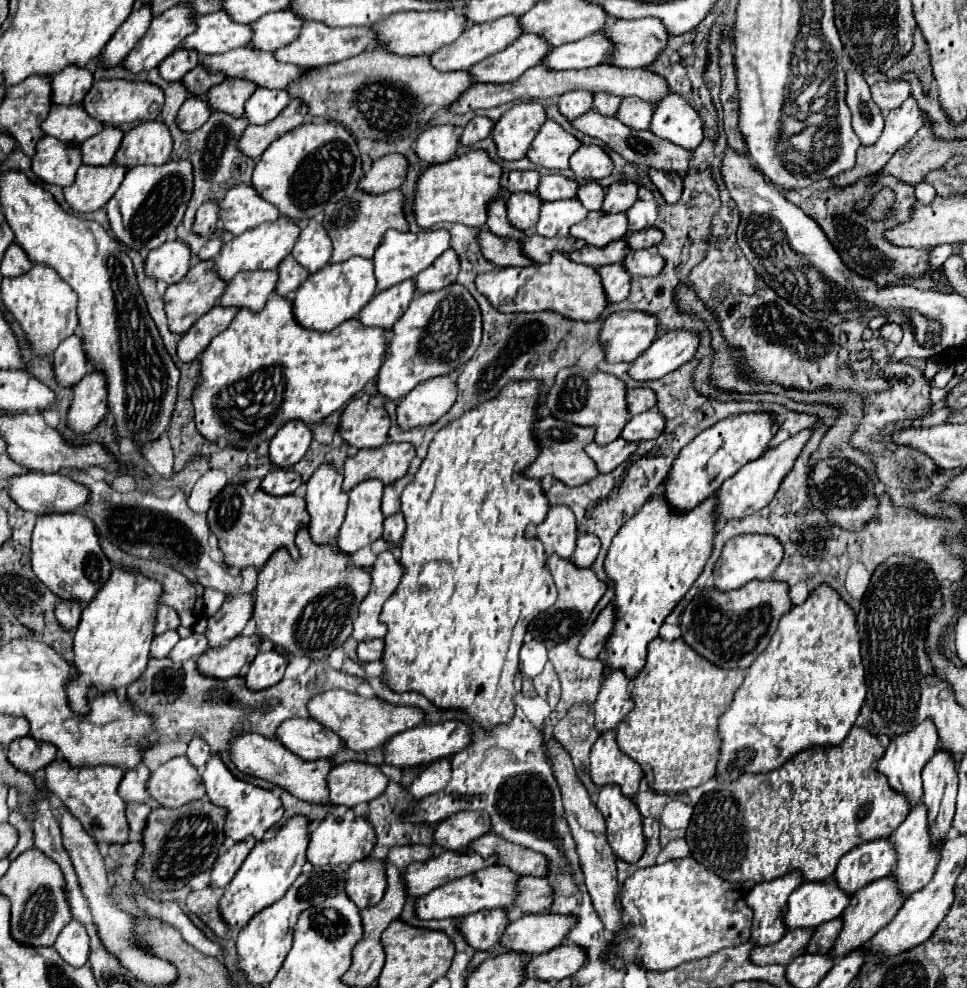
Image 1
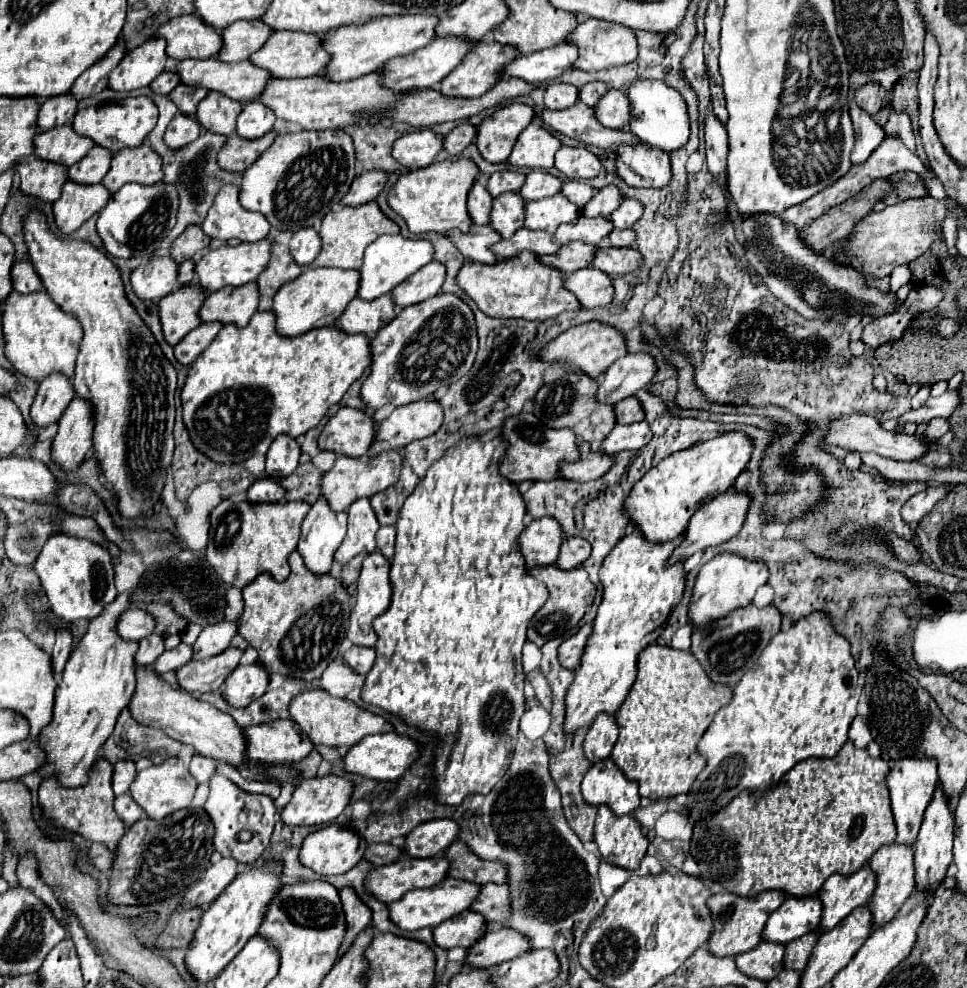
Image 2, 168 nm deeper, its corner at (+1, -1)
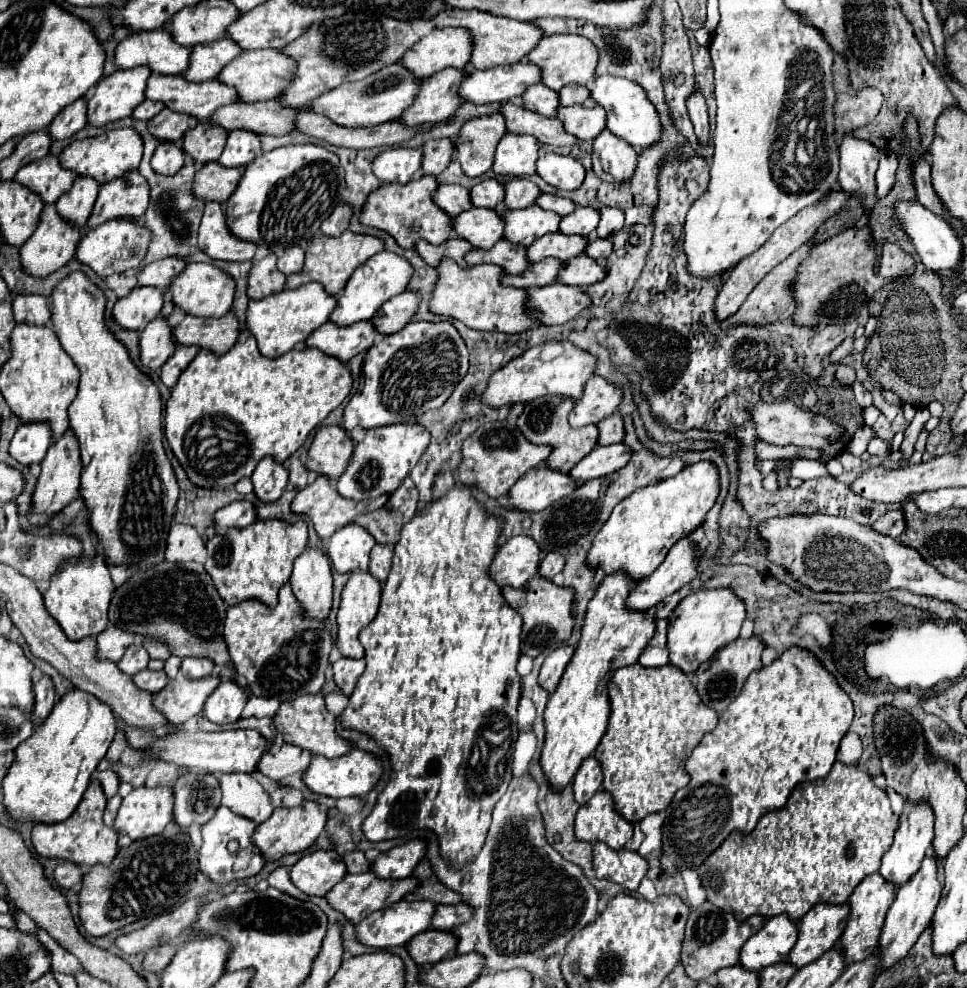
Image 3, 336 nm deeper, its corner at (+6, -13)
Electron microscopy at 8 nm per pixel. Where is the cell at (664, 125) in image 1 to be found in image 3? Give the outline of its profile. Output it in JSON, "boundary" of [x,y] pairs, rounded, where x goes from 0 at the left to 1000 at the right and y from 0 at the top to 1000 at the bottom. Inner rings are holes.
{"boundary":[[[623,75],[616,77],[612,83],[608,83],[608,91],[610,91],[610,99],[627,111],[627,130],[635,134],[639,140],[651,144],[651,148],[668,150],[674,144],[678,144],[680,138],[685,136],[680,113],[676,111],[674,103],[668,99],[664,87],[660,87],[658,83],[641,77]]]}

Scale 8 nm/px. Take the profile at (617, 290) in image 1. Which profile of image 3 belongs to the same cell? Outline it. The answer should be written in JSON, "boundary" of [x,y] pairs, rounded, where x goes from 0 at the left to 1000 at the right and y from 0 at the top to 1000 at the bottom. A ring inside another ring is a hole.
{"boundary":[[[577,285],[560,291],[548,291],[544,300],[544,316],[560,330],[583,328],[598,320],[610,302],[596,289],[581,289]]]}

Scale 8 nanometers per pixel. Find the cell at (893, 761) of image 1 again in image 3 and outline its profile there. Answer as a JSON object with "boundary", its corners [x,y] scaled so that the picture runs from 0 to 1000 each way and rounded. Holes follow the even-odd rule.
{"boundary":[[[937,812],[937,820],[931,826],[931,836],[927,840],[925,854],[912,866],[912,877],[908,881],[910,887],[916,893],[922,893],[927,899],[941,893],[941,889],[951,881],[956,866],[960,864],[960,858],[964,856],[964,848],[966,848],[966,826],[962,824],[962,820],[958,820],[958,816],[941,816],[941,812]]]}

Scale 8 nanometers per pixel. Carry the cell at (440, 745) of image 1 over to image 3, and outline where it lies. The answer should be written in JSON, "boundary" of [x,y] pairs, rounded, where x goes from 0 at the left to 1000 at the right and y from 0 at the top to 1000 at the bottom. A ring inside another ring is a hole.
{"boundary":[[[364,757],[356,765],[350,765],[343,769],[325,763],[312,789],[314,789],[316,798],[325,804],[333,804],[333,806],[341,806],[341,808],[360,808],[360,806],[381,804],[387,798],[387,794],[393,789],[393,783],[395,783],[395,775],[389,765],[385,765],[383,761],[374,761],[370,757]]]}

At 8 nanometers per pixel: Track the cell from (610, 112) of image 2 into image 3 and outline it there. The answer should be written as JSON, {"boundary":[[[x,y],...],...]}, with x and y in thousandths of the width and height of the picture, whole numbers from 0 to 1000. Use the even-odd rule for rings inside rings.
{"boundary":[[[604,101],[598,107],[579,107],[575,117],[583,132],[600,142],[614,142],[614,136],[620,136],[627,130],[627,111],[616,103]]]}

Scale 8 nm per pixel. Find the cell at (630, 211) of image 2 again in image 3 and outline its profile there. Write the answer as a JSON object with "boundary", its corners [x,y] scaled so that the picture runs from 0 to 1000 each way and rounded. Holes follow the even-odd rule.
{"boundary":[[[620,209],[618,215],[620,215],[620,227],[616,231],[618,241],[631,241],[631,237],[635,237],[643,231],[643,225],[645,225],[643,213],[631,211],[631,209]]]}

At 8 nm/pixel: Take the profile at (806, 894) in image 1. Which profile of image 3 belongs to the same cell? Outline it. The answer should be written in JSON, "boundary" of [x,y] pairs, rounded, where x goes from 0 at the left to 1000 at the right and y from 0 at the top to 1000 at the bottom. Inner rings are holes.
{"boundary":[[[813,925],[794,929],[790,937],[767,957],[763,976],[776,984],[786,984],[792,978],[811,974],[823,955],[823,949],[825,939],[813,929]]]}

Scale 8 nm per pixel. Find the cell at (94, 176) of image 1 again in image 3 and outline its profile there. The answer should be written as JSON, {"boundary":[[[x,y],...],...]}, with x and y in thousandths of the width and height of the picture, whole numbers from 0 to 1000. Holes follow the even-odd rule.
{"boundary":[[[46,209],[43,217],[41,217],[41,225],[39,231],[35,233],[35,237],[25,245],[25,249],[19,253],[21,255],[21,267],[23,273],[35,281],[48,281],[54,275],[62,273],[66,267],[70,267],[77,257],[79,257],[79,247],[83,243],[83,237],[77,229],[72,229],[72,225],[68,225],[60,215],[58,209]]]}

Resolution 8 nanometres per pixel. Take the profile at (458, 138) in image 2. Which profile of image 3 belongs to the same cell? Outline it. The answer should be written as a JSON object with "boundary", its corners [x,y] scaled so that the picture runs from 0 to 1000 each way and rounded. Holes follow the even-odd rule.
{"boundary":[[[463,140],[443,142],[436,146],[436,174],[443,178],[453,178],[459,174],[469,158],[469,146]]]}

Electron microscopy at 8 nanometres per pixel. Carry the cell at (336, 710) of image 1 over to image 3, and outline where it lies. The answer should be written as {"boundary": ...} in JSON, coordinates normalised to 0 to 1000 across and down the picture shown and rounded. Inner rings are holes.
{"boundary":[[[325,702],[325,704],[308,704],[304,709],[292,711],[287,721],[281,727],[283,737],[287,743],[292,743],[292,749],[298,753],[304,753],[312,759],[321,759],[323,763],[333,763],[337,767],[345,767],[345,765],[354,765],[358,763],[364,753],[360,753],[358,749],[354,749],[347,743],[347,733],[345,733],[345,725],[337,719],[335,715],[335,704],[333,702]]]}

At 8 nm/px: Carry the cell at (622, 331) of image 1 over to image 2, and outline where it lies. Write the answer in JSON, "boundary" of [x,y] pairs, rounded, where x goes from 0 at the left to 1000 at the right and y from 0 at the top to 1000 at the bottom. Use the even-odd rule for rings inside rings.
{"boundary":[[[607,326],[607,328],[595,330],[586,336],[582,336],[578,342],[570,344],[557,356],[557,360],[566,366],[572,366],[572,364],[574,366],[593,366],[595,374],[603,374],[611,383],[617,383],[624,374],[628,374],[636,364],[640,364],[646,358],[648,358],[646,338],[642,334],[638,334],[636,330],[630,330],[626,326]]]}

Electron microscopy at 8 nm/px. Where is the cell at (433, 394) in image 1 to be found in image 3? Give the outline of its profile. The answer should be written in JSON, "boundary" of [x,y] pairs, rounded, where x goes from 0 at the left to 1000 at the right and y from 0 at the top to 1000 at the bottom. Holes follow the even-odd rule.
{"boundary":[[[405,429],[395,433],[383,433],[378,437],[378,443],[372,449],[368,449],[362,470],[347,488],[350,500],[368,508],[383,506],[395,500],[403,502],[416,492],[418,484],[432,470],[443,447],[445,439],[441,439],[441,435],[432,429]]]}

